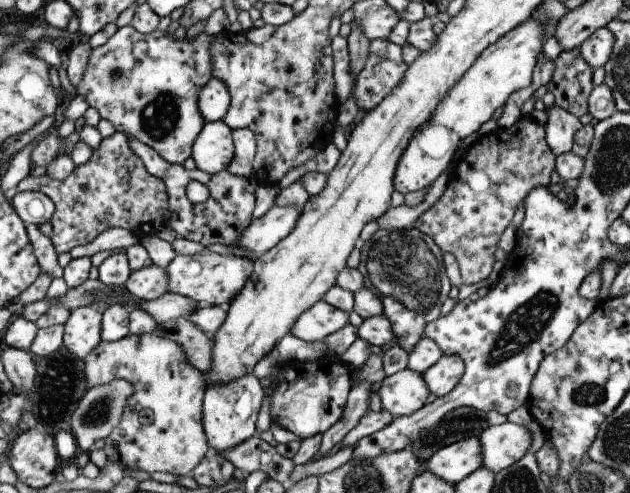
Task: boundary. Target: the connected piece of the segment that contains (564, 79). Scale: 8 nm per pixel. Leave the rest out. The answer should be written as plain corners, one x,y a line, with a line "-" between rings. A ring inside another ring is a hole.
578,48
563,50
554,59
551,79
546,83
546,91
554,97
554,104
576,118
587,113
587,98
591,93
590,68
581,57

